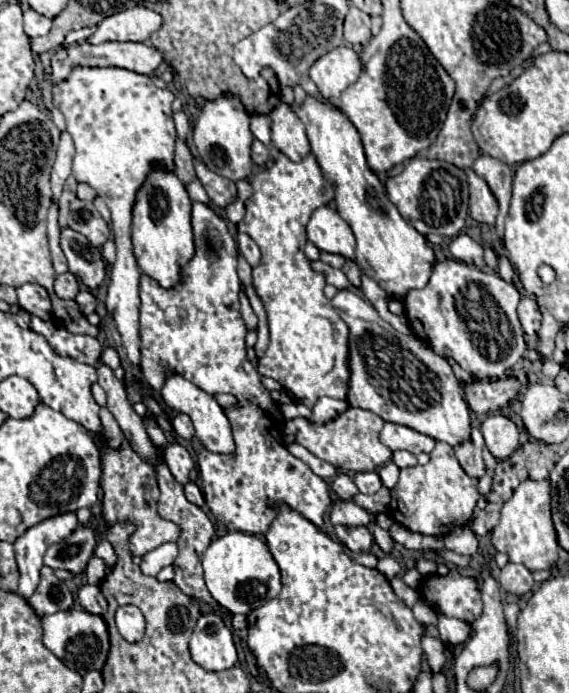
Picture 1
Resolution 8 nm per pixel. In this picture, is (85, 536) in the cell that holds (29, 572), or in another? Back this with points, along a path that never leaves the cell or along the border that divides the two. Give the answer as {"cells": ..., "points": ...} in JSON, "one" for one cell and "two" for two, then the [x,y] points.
{"cells":"two","points":[[43,565],[43,557],[46,550],[50,546],[59,544],[68,536],[71,536],[72,532],[79,525]]}

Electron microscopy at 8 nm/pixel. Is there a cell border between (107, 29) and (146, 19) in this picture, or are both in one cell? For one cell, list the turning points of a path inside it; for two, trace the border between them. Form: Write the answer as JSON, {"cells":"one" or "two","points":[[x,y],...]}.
{"cells":"one","points":[[123,24]]}

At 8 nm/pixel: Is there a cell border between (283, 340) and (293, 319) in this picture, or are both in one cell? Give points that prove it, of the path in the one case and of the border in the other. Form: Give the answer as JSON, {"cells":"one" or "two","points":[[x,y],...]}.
{"cells":"one","points":[[289,330]]}

